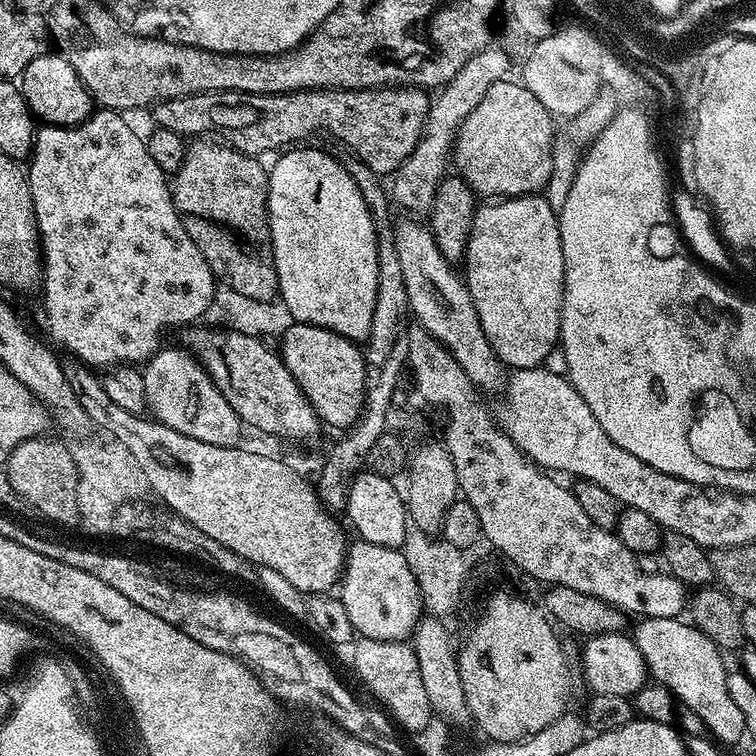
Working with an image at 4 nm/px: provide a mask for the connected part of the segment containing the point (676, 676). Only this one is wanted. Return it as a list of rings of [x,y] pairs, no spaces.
[[[650,617],[641,619],[638,624],[640,625],[637,626],[636,632],[634,631],[634,639],[644,659],[644,665],[650,669],[651,679],[666,686],[677,696],[681,704],[694,710],[694,714],[702,718],[707,735],[713,741],[725,740],[728,744],[736,744],[740,739],[743,741],[746,736],[746,722],[742,718],[742,710],[738,710],[738,706],[730,698],[730,690],[726,690],[729,669],[724,668],[725,657],[722,655],[722,649],[710,642],[710,638],[706,638],[706,634],[702,634],[702,630],[698,630],[695,624],[684,618]]]

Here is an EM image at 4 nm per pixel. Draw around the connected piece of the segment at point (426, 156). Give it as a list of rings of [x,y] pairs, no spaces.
[[[490,46],[470,58],[466,66],[456,75],[455,79],[435,93],[428,105],[428,117],[424,123],[424,132],[414,150],[401,166],[396,180],[390,184],[390,196],[398,209],[405,208],[408,212],[431,213],[432,204],[440,189],[440,183],[449,175],[450,165],[454,160],[456,135],[460,133],[462,122],[480,102],[486,98],[486,92],[500,80],[509,79],[508,56],[497,46]]]

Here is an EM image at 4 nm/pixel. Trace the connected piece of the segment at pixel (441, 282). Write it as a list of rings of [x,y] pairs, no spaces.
[[[397,223],[394,228],[394,250],[398,250],[408,306],[415,323],[451,352],[477,389],[485,388],[488,392],[499,393],[506,384],[506,369],[494,354],[478,322],[478,314],[463,275],[457,269],[455,272],[453,263],[440,253],[431,227]]]

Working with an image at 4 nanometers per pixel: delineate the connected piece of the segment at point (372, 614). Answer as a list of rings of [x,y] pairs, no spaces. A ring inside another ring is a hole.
[[[357,539],[355,543],[347,545],[344,575],[338,585],[340,601],[346,606],[346,614],[350,614],[354,630],[366,639],[407,641],[416,631],[416,623],[422,615],[420,590],[413,571],[399,548],[374,546],[361,539]]]

